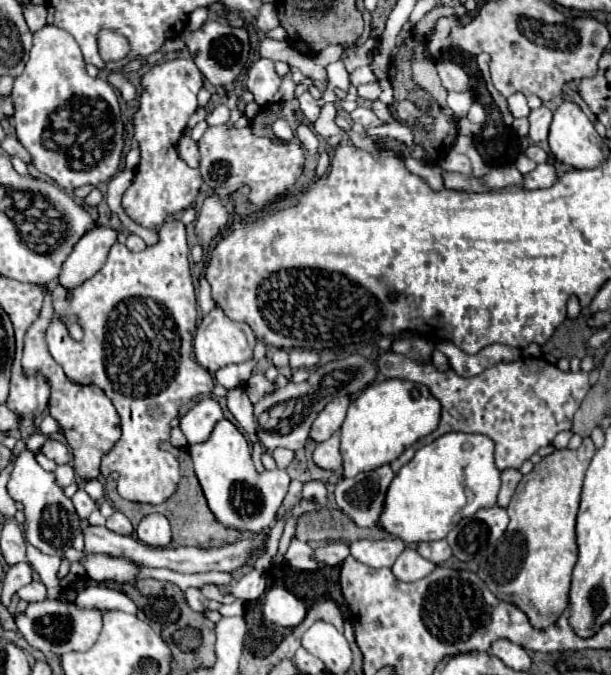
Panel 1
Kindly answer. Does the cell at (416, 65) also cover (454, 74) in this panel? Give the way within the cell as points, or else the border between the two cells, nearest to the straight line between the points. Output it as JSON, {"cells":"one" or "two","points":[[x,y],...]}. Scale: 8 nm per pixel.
{"cells":"two","points":[[436,64],[442,87],[444,87],[444,89],[447,91],[447,94]]}

